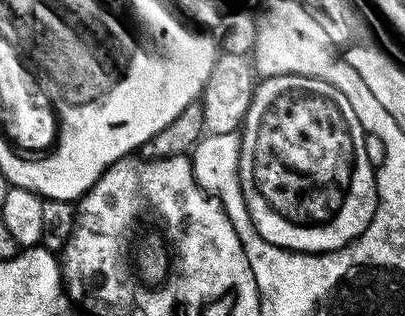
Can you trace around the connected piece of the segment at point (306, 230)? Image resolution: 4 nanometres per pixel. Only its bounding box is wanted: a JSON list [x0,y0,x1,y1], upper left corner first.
[237,73,377,254]

